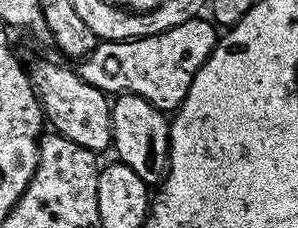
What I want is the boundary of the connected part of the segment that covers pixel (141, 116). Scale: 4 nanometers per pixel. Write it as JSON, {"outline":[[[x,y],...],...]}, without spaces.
{"outline":[[[121,93],[111,102],[112,107],[112,144],[116,149],[115,156],[138,179],[142,179],[150,187],[163,185],[170,171],[170,117],[167,112],[154,107],[142,95]]]}

